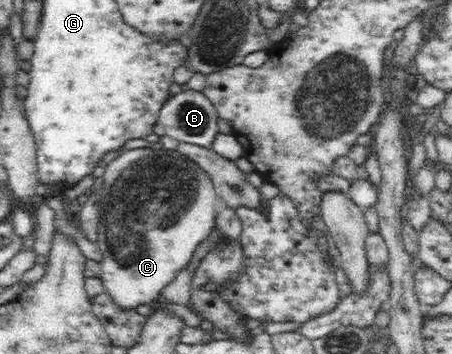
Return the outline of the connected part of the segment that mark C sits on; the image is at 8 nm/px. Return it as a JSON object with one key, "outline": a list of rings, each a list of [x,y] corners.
{"outline":[[[124,149],[106,165],[102,178],[97,244],[103,250],[103,259],[99,278],[103,281],[106,293],[118,307],[133,311],[137,306],[149,305],[161,296],[161,291],[191,261],[197,245],[203,243],[216,227],[216,212],[221,206],[221,199],[207,171],[197,167],[179,150]]]}

